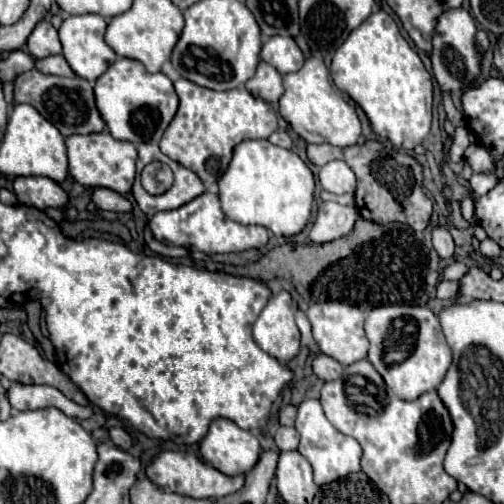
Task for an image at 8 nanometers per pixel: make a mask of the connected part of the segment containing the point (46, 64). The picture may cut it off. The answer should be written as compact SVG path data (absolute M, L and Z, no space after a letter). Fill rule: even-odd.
M49 55L45 59L35 59L35 67L45 75L63 75L63 77L75 75L63 55Z

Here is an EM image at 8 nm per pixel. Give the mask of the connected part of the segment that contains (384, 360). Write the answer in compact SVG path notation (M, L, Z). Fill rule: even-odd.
M381 305L365 319L365 335L371 343L369 361L385 379L387 387L401 399L413 401L437 389L451 365L451 349L443 337L437 315L421 305Z

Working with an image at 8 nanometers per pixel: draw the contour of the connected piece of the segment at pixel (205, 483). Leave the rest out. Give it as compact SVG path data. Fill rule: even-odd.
M165 451L161 453L149 467L147 467L147 477L159 485L165 487L173 493L179 495L187 495L187 497L195 497L195 499L209 499L209 497L225 497L229 493L235 493L237 489L241 489L243 485L243 475L225 475L217 469L213 469L211 465L207 465L205 461L201 461L195 455L189 453L177 453L177 451Z

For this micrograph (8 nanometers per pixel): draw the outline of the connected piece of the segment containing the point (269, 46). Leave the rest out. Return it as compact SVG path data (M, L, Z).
M271 37L261 49L261 59L273 65L281 75L293 73L305 63L305 57L293 37Z

